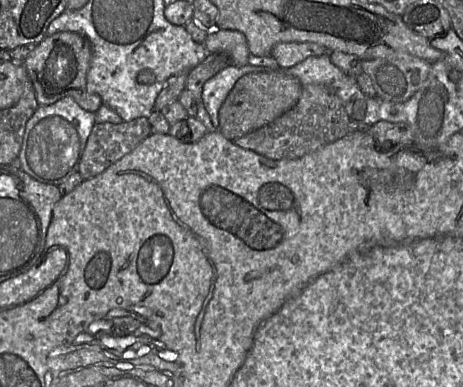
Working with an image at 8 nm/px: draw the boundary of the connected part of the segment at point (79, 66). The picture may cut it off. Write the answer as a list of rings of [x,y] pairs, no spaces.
[[[58,32],[38,43],[23,64],[39,105],[49,105],[64,97],[72,97],[83,109],[95,114],[103,102],[100,96],[89,93],[86,88],[91,56],[90,42],[75,32]]]

